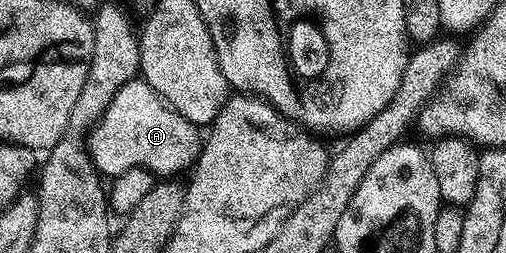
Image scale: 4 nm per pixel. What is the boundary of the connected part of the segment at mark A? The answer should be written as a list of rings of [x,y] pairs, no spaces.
[[[138,77],[113,96],[109,108],[105,108],[98,122],[91,127],[85,149],[96,171],[103,176],[129,172],[129,168],[138,166],[144,166],[156,176],[179,176],[183,169],[192,167],[199,156],[201,130],[195,123],[185,120],[185,116],[178,114],[152,86]]]

